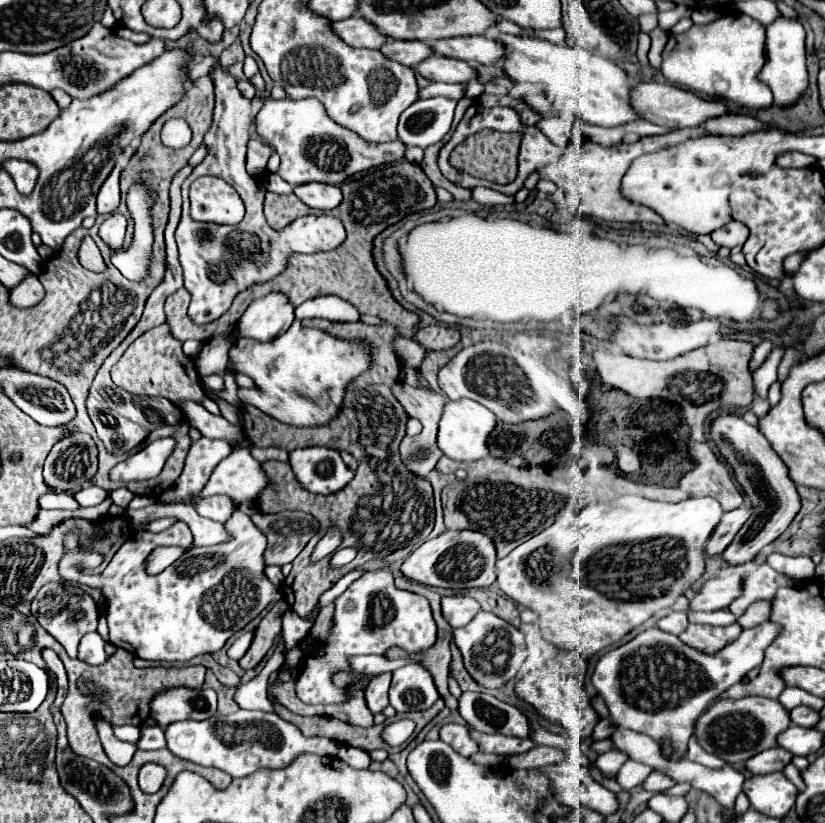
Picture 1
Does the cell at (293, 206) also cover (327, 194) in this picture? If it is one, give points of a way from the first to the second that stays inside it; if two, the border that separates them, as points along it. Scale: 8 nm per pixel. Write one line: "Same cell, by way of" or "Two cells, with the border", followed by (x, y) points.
Two cells, with the border (293, 192), (303, 203), (312, 207), (312, 209), (320, 209), (325, 213)

